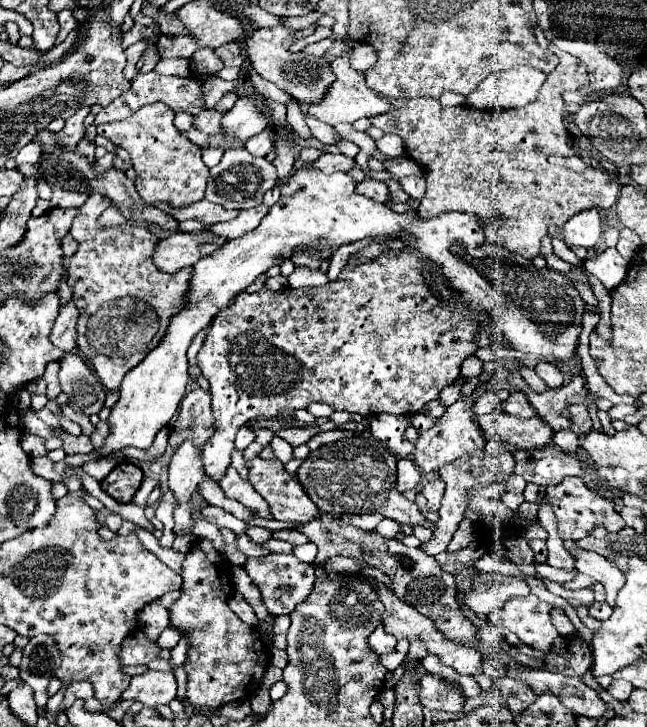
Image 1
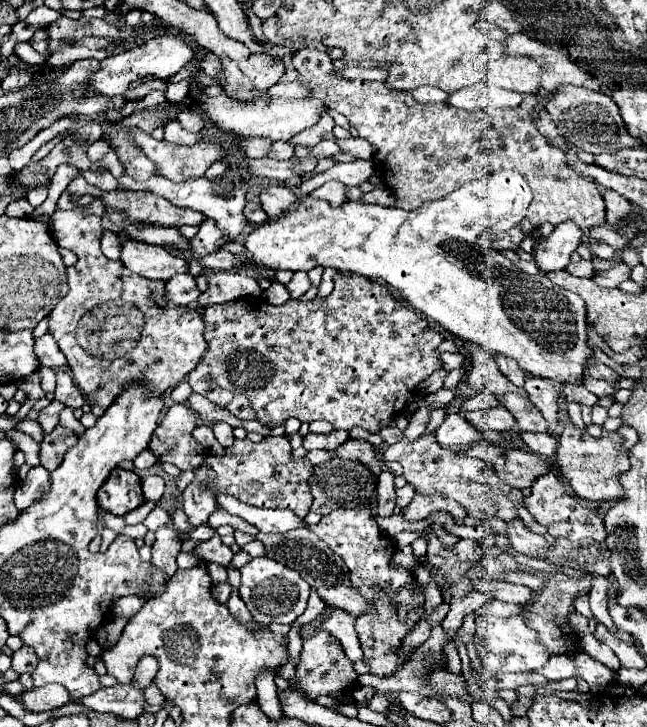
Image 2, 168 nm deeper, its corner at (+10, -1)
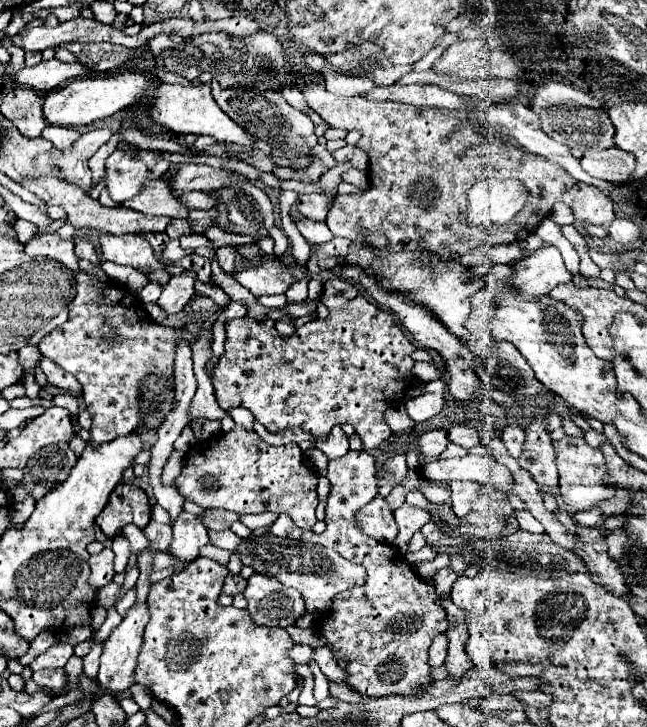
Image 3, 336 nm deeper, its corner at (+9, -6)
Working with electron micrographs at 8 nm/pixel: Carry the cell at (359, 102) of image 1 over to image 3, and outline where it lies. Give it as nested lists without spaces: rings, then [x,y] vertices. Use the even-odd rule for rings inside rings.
[[[159,85],[155,93],[151,93],[151,105],[147,105],[155,123],[175,131],[175,133],[193,133],[193,135],[209,135],[215,137],[219,143],[237,143],[243,147],[253,147],[255,139],[243,127],[237,127],[225,111],[221,111],[209,91],[207,85],[197,87],[183,87],[183,85]]]

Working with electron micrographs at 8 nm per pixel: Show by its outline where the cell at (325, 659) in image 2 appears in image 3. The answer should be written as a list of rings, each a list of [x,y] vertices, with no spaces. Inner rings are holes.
[[[295,645],[291,651],[289,651],[289,655],[291,655],[291,659],[295,661],[295,663],[301,663],[301,665],[309,665],[309,663],[313,663],[315,659],[313,659],[313,649],[309,647],[309,645]]]

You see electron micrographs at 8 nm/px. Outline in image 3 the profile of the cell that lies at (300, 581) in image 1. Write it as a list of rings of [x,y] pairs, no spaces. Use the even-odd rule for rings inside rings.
[[[253,573],[243,595],[247,599],[247,611],[259,627],[287,627],[305,615],[305,601],[301,599],[301,593],[293,587],[285,587],[279,579],[273,579],[269,575]]]

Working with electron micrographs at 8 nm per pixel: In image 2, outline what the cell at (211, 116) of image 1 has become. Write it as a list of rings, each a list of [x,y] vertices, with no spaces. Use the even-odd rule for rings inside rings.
[[[172,120],[164,126],[164,142],[170,144],[180,144],[180,146],[190,146],[196,144],[200,140],[200,134],[192,134],[182,130],[182,126],[178,124],[178,120]]]

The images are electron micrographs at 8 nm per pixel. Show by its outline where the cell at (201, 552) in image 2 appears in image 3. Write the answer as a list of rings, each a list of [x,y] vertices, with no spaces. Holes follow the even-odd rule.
[[[153,551],[153,575],[151,575],[151,583],[157,583],[157,581],[161,581],[161,579],[165,579],[169,575],[175,575],[177,571],[185,569],[185,565],[189,565],[189,563],[181,563],[179,559],[175,561],[173,555],[169,555],[169,553],[161,553],[161,551],[155,553]]]

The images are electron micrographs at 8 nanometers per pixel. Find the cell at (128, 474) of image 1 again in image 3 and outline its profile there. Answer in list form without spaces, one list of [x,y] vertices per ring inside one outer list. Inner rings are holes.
[[[119,483],[109,495],[109,503],[97,517],[97,525],[107,537],[115,537],[127,523],[143,529],[151,519],[151,505],[141,487]]]

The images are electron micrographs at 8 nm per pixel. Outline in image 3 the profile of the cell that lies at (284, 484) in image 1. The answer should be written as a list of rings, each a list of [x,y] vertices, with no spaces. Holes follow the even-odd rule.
[[[241,425],[191,449],[181,475],[175,479],[175,487],[185,499],[207,509],[227,509],[237,515],[265,511],[289,513],[301,529],[311,529],[317,521],[317,473],[303,463],[299,445],[289,443],[273,447]]]

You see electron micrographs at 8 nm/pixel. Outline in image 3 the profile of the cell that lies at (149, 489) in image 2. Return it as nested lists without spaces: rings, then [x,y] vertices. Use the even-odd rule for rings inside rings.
[[[173,451],[169,463],[165,463],[165,467],[163,467],[161,483],[169,483],[169,485],[173,485],[173,479],[177,479],[177,475],[181,473],[183,459],[185,459],[185,453],[183,453],[183,451]]]

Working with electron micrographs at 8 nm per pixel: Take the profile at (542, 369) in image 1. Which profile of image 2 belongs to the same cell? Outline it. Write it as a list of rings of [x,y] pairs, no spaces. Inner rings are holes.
[[[526,378],[524,390],[530,396],[530,402],[542,412],[542,416],[548,422],[548,434],[556,436],[558,430],[558,392],[550,382],[544,382],[542,378]]]

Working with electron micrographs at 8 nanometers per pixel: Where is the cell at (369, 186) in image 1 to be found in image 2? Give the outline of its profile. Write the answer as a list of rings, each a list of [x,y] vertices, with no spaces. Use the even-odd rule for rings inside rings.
[[[326,182],[324,186],[316,188],[314,192],[310,192],[312,198],[320,198],[320,200],[326,200],[330,206],[340,206],[344,200],[346,200],[346,194],[344,194],[344,184],[340,182]]]

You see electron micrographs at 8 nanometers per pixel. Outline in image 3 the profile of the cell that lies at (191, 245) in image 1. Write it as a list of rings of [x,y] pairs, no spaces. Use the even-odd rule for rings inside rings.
[[[103,235],[99,245],[101,245],[103,259],[113,261],[117,265],[133,267],[133,269],[145,269],[149,271],[147,279],[153,283],[159,283],[161,287],[169,283],[171,273],[165,269],[163,263],[159,263],[153,257],[153,249],[143,237],[139,235],[123,235],[123,237]]]

